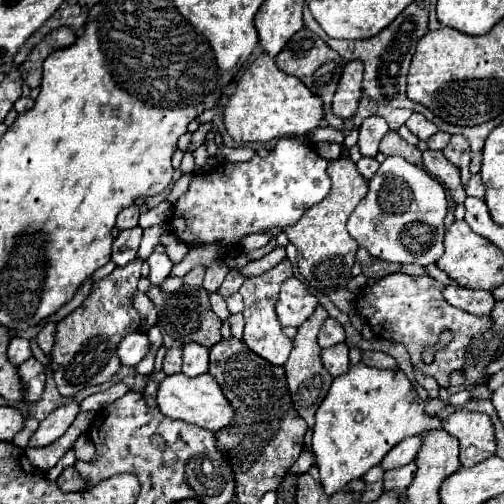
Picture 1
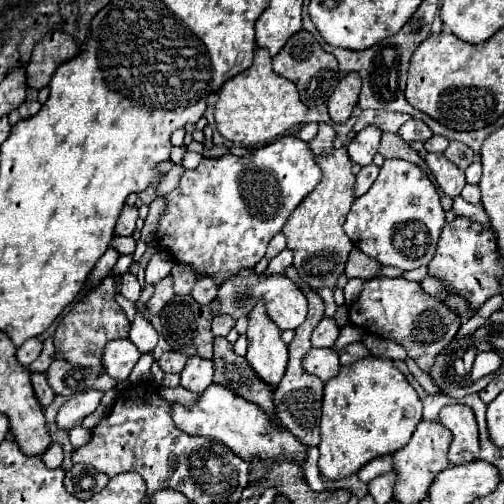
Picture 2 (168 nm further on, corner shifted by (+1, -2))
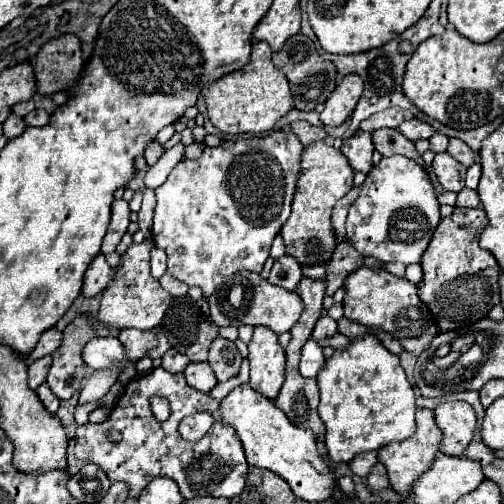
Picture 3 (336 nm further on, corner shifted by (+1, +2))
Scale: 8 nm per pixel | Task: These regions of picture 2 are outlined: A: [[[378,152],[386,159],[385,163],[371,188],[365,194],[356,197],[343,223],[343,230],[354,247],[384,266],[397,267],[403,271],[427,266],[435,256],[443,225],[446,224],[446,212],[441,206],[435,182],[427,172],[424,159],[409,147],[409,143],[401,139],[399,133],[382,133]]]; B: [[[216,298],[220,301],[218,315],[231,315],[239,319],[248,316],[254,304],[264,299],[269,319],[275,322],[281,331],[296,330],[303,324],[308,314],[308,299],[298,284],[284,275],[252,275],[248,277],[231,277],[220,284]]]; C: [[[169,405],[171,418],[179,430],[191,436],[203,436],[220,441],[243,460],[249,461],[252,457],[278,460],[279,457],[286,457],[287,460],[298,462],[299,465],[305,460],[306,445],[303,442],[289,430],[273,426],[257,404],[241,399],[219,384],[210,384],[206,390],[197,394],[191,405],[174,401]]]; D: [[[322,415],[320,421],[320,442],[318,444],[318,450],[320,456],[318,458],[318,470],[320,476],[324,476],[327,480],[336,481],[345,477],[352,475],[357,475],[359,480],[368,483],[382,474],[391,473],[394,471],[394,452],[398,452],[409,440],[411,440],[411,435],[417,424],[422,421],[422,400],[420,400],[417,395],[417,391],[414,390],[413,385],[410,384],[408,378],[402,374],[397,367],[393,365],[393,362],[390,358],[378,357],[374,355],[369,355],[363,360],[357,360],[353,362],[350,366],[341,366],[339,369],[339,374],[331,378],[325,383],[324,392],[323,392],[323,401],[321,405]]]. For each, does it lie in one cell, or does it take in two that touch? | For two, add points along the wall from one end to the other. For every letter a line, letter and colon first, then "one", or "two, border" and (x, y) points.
A: two, border (386, 159), (391, 157), (406, 159), (426, 171)
B: one
C: one
D: two, border (392, 455), (379, 455), (362, 466), (356, 474)

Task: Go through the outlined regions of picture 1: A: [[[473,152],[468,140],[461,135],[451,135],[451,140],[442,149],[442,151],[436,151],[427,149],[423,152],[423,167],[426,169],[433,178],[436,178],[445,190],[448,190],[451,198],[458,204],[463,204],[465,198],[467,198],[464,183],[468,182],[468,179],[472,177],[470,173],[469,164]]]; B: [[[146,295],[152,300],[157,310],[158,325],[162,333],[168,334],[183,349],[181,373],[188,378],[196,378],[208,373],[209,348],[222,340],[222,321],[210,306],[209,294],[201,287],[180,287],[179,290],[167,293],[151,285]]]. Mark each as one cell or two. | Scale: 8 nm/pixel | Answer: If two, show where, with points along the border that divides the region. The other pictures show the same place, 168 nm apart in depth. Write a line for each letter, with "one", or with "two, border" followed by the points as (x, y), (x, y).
A: two, border (441, 151), (459, 170), (463, 183)
B: two, border (182, 348), (186, 343), (195, 341), (208, 349)

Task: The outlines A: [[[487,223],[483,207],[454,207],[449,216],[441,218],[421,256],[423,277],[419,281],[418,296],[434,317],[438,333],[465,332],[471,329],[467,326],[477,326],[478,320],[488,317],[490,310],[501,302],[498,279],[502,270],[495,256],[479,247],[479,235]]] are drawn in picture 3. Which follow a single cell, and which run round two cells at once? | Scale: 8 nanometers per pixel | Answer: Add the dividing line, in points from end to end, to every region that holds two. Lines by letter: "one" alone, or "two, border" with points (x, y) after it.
A: one

